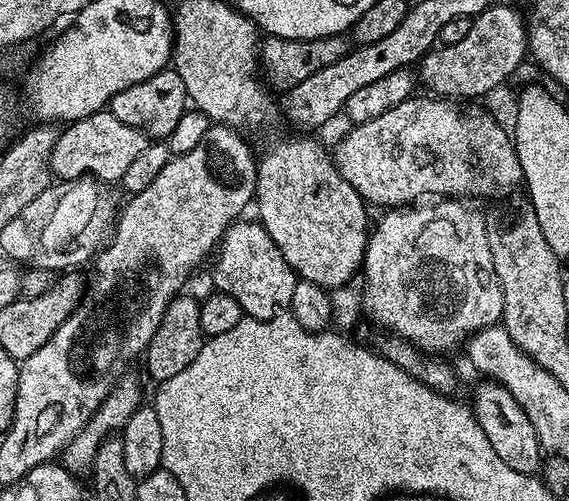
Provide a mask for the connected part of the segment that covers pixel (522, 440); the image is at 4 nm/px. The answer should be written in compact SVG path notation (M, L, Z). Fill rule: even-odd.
M487 379L481 380L479 383L481 385L477 387L472 401L470 400L470 408L476 417L478 427L482 427L486 439L490 439L490 447L494 447L494 451L498 451L498 459L502 459L502 463L506 463L506 467L514 467L514 471L527 477L539 474L542 469L542 460L540 461L542 450L538 435L534 431L534 423L530 423L530 419L524 414L518 403L518 399L514 399L514 395L510 395L510 391L506 391L506 387Z

